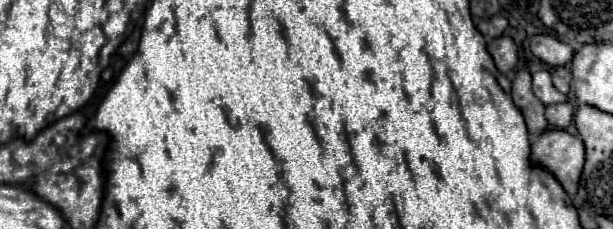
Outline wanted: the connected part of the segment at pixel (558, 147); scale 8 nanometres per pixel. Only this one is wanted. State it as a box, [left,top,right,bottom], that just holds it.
[532,129,586,197]

